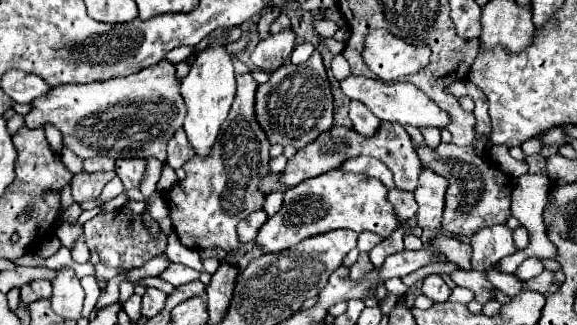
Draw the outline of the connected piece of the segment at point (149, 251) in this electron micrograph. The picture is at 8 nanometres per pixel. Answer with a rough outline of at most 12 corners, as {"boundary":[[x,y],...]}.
{"boundary":[[99,213],[83,225],[97,279],[165,251],[143,213]]}

